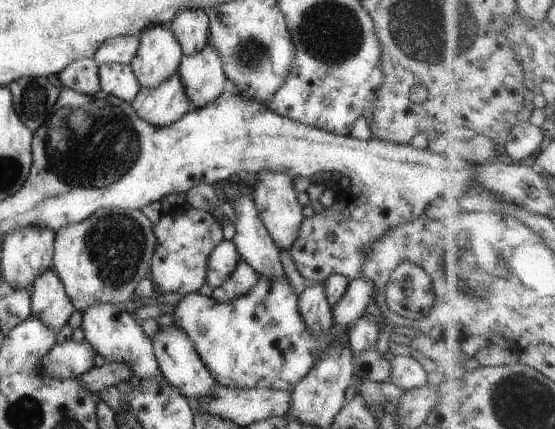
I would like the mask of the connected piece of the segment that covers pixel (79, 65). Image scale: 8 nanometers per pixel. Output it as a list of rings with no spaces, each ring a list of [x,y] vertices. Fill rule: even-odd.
[[[78,59],[69,62],[55,74],[64,89],[90,96],[100,91],[98,65],[92,59]]]

